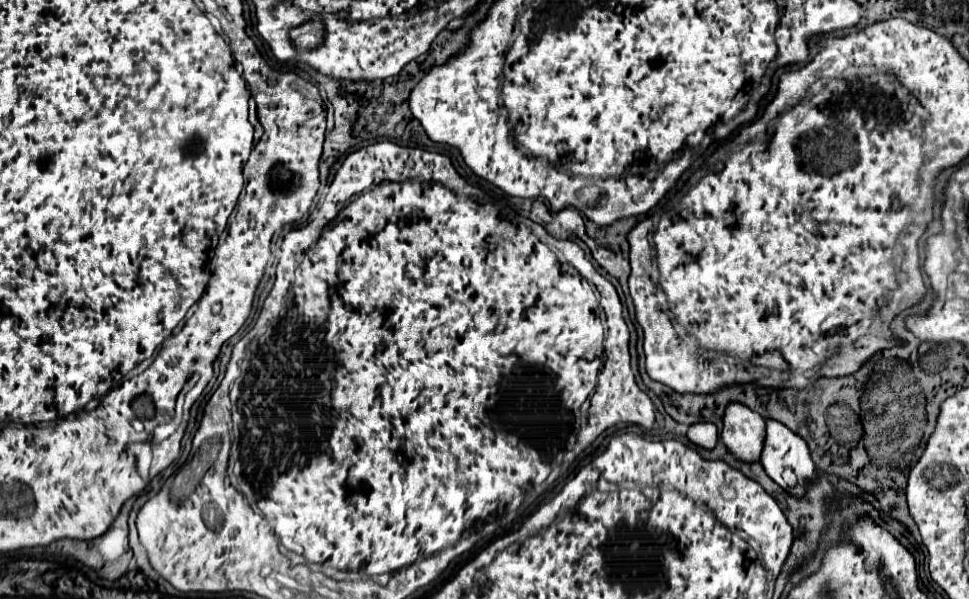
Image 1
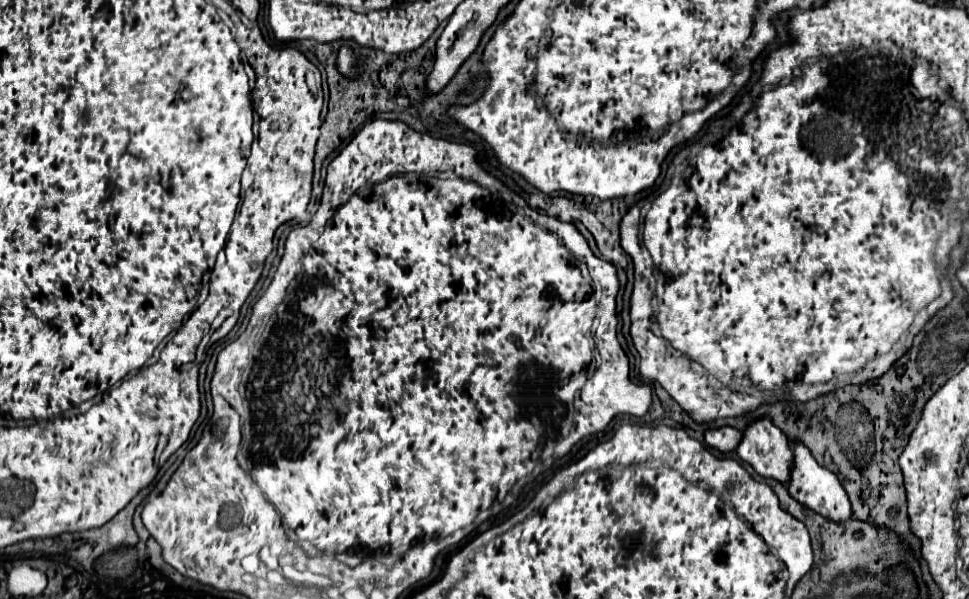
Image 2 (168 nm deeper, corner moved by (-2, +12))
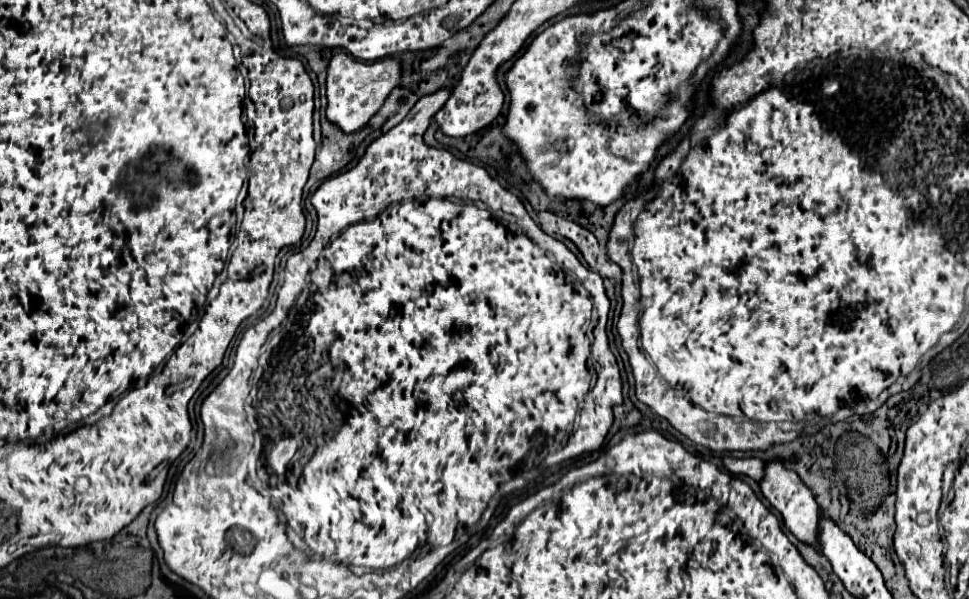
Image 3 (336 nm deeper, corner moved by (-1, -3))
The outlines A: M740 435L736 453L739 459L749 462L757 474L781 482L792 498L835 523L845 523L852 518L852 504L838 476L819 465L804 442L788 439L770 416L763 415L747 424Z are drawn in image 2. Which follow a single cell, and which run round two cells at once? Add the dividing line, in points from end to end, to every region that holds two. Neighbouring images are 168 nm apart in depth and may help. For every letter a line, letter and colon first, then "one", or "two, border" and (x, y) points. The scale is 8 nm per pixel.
A: two, border (788, 439), (791, 463), (787, 487)

